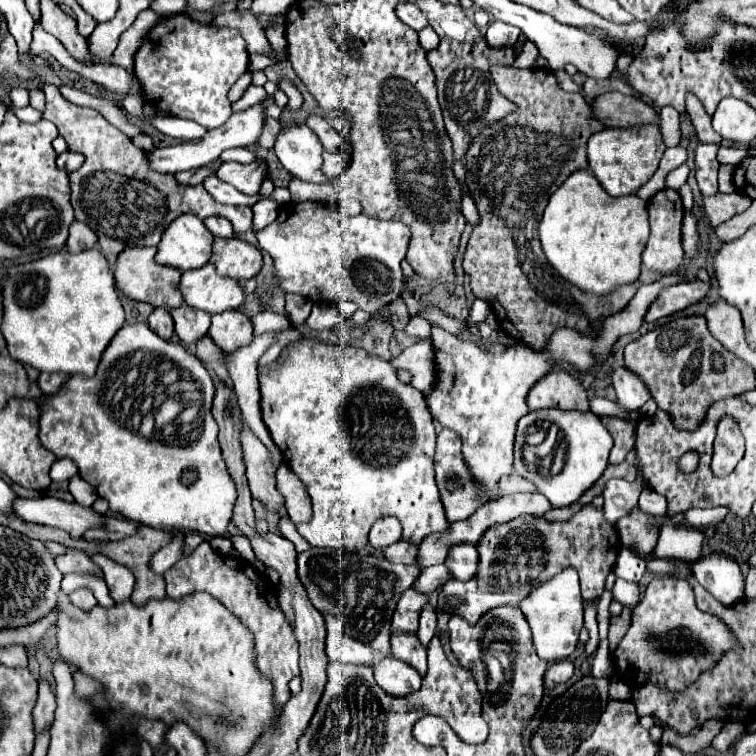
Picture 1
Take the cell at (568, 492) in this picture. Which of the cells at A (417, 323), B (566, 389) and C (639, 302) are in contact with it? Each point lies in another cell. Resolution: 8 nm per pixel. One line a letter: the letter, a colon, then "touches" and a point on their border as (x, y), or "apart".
A: apart
B: touches (560, 409)
C: touches (513, 441)

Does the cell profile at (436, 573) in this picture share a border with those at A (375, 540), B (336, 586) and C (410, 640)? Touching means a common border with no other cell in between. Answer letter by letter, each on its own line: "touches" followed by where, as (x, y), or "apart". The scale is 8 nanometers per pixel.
A: apart
B: touches (415, 579)
C: apart

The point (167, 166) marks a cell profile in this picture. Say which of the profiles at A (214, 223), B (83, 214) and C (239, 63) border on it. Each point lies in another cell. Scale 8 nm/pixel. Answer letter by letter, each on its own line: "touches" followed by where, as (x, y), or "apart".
A: apart
B: touches (153, 169)
C: touches (221, 125)

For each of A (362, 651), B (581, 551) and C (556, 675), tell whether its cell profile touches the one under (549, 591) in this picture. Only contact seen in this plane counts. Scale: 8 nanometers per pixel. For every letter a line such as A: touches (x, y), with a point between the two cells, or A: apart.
A: apart
B: touches (553, 577)
C: touches (558, 660)

